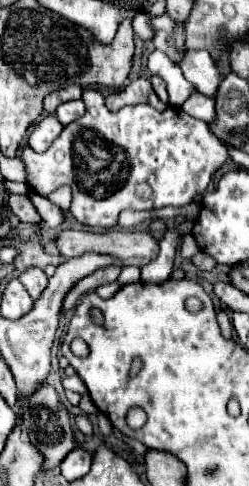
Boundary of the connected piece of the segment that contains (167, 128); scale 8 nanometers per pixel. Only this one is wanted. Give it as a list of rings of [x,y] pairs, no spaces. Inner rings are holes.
[[[97,88],[83,90],[83,102],[87,112],[75,122],[67,124],[63,132],[53,140],[45,152],[35,152],[33,148],[23,150],[23,162],[27,164],[29,186],[47,196],[59,186],[69,186],[73,192],[71,214],[85,226],[95,230],[109,230],[117,226],[117,216],[121,210],[153,210],[163,206],[187,206],[197,194],[203,194],[211,182],[213,172],[217,172],[229,158],[227,146],[221,144],[207,128],[203,120],[197,120],[183,112],[181,108],[169,106],[165,112],[157,112],[151,104],[123,106],[111,112],[105,106],[105,98]]]

